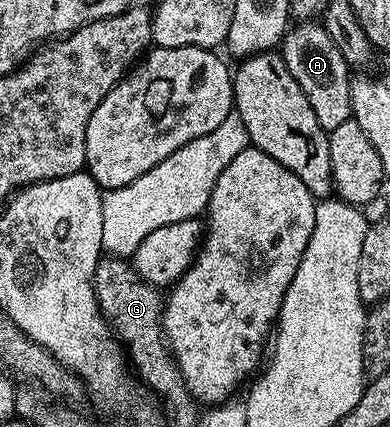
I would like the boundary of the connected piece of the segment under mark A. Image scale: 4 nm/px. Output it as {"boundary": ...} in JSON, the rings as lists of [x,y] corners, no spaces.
{"boundary":[[[301,21],[290,26],[281,41],[279,53],[291,77],[299,81],[299,89],[307,93],[307,101],[311,101],[311,109],[315,109],[315,117],[325,131],[334,131],[352,116],[349,62],[343,57],[343,53],[339,53],[335,41],[331,41],[320,22]]]}

